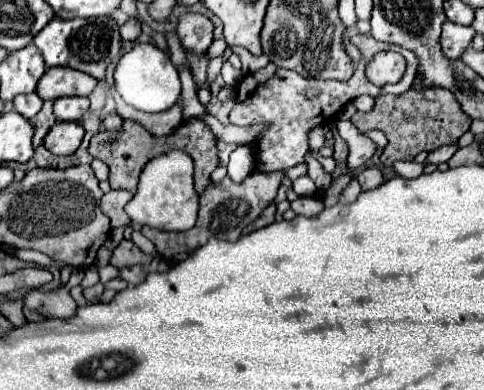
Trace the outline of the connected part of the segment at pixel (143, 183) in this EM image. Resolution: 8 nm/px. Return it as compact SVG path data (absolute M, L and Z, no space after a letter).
M172 151L166 155L160 155L142 171L138 191L136 195L128 201L126 213L130 217L130 223L118 229L113 229L108 240L97 252L98 265L109 264L114 247L124 239L123 233L130 225L148 225L154 229L162 231L186 231L196 223L198 215L198 195L194 191L194 181L192 181L192 161L190 155L184 155L180 151Z

